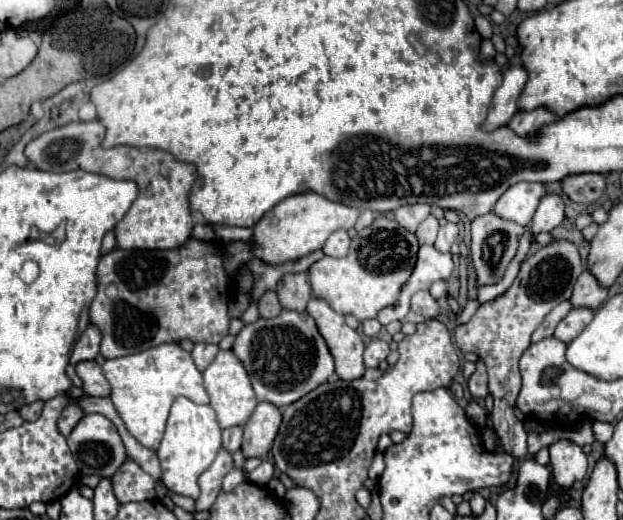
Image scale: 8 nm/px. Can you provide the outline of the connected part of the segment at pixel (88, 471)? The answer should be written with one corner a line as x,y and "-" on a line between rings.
88,413
80,419
80,423
74,427
74,431
68,437
68,447
70,447
74,461
82,475
112,477
120,469
120,465
126,461
124,445
122,445
122,439
120,439
116,427
112,429
112,421
100,413

